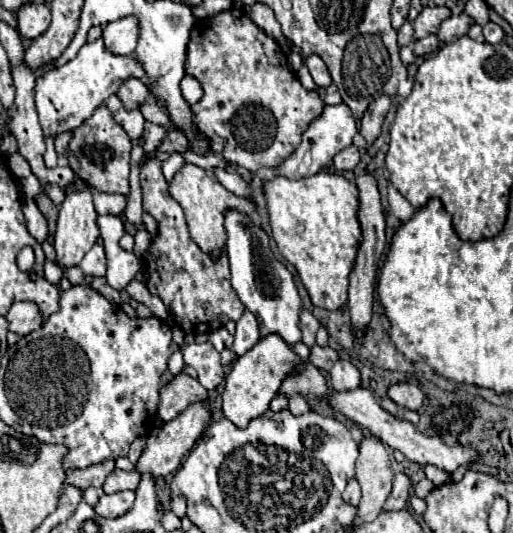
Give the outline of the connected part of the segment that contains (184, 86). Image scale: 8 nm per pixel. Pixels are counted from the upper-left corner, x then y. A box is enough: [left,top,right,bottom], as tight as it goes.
[181,75,203,105]

